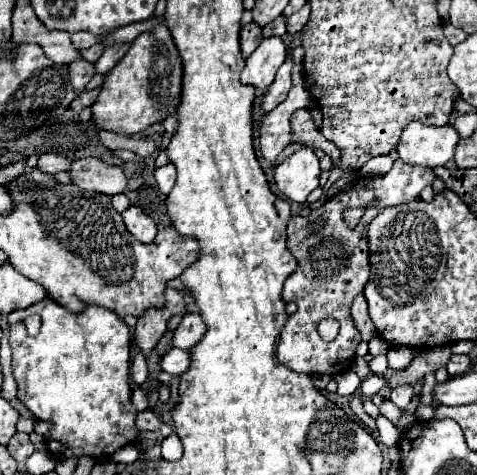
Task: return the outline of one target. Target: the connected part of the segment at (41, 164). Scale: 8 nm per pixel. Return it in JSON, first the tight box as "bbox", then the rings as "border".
{"bbox":[35,153,71,175],"border":[[[51,153],[51,155],[41,155],[35,167],[37,167],[39,171],[43,171],[43,173],[53,175],[53,173],[57,173],[57,171],[67,171],[67,165],[71,165],[71,159],[59,157],[59,155],[53,155],[53,153]]]}

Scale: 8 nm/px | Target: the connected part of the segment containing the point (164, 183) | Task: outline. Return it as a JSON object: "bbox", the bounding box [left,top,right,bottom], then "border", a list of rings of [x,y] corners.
{"bbox":[155,163,175,195],"border":[[[169,163],[169,165],[165,165],[165,167],[159,167],[157,171],[155,171],[155,179],[157,179],[157,185],[159,185],[159,189],[161,189],[161,193],[163,195],[167,195],[171,189],[173,189],[173,185],[175,185],[175,167]]]}

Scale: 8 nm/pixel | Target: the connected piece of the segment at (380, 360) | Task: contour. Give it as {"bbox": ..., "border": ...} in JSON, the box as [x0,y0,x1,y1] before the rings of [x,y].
{"bbox":[369,355,389,375],"border":[[[377,355],[369,361],[369,369],[371,373],[375,375],[387,375],[389,373],[389,367],[387,367],[387,357],[385,355]]]}

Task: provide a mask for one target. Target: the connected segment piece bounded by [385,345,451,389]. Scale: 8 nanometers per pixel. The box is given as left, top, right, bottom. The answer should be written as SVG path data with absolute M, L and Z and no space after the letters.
M447 345L443 347L435 347L435 349L427 349L423 351L407 369L403 371L395 371L387 381L389 389L395 389L399 385L415 385L417 381L421 381L429 371L437 371L439 367L447 365L447 357L451 357L451 349Z

